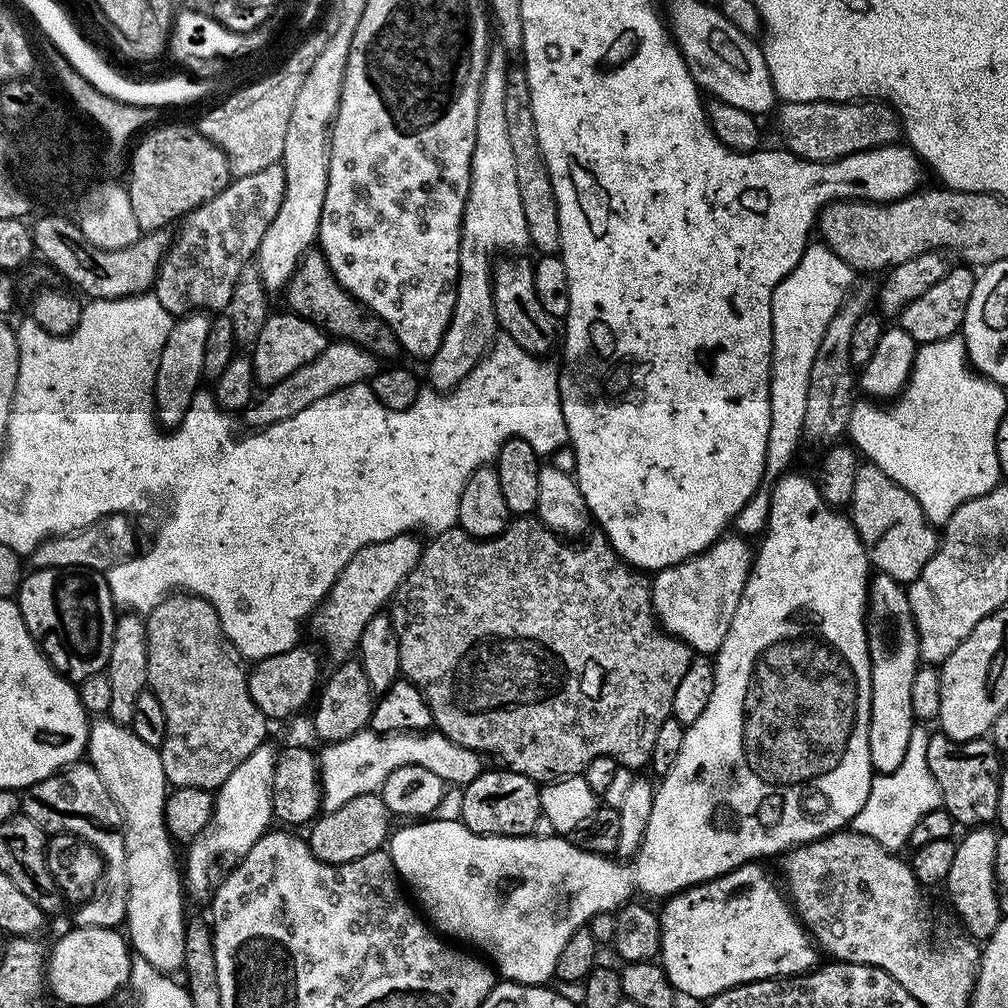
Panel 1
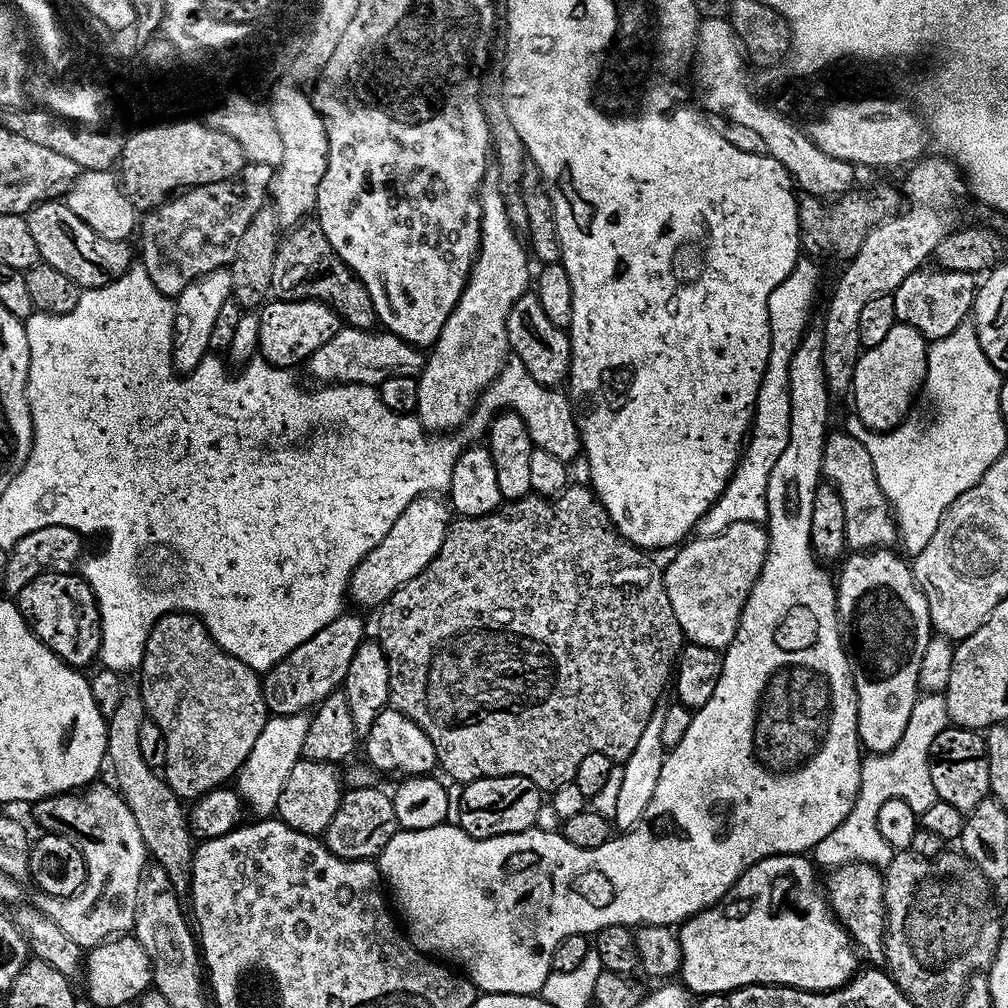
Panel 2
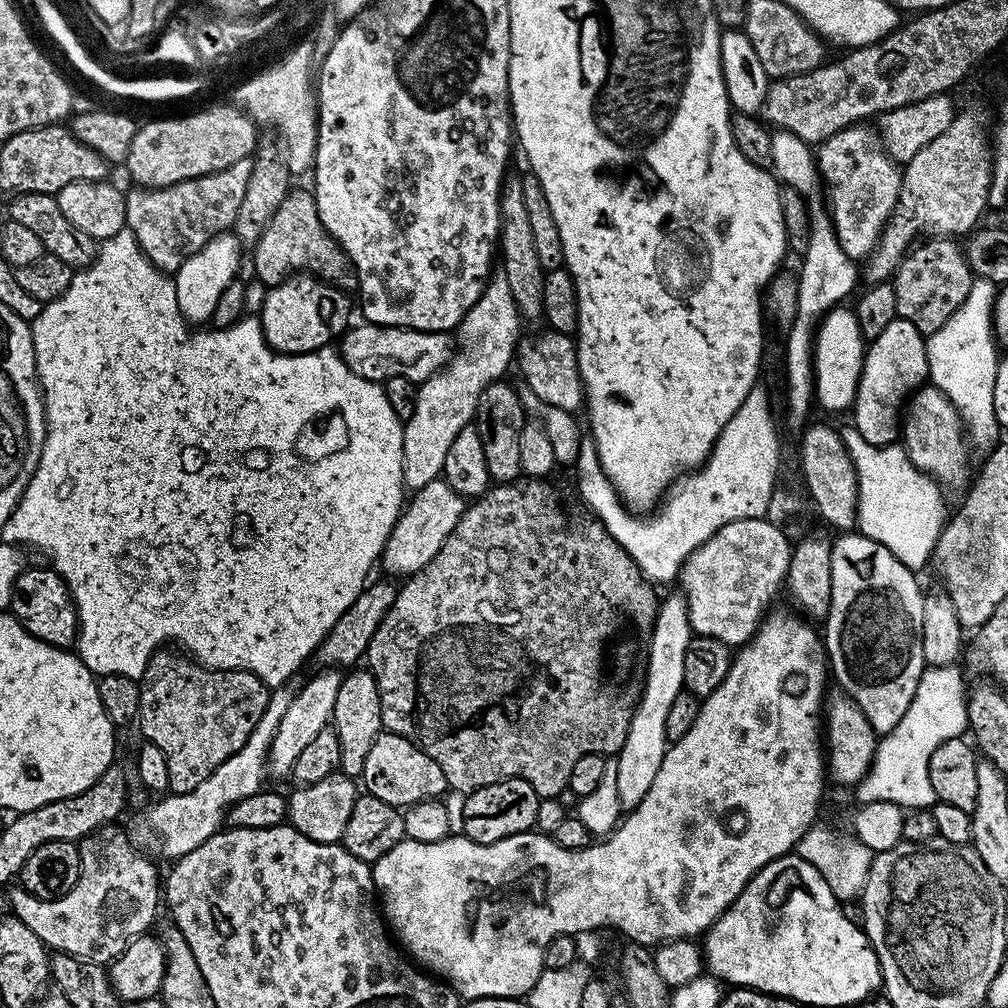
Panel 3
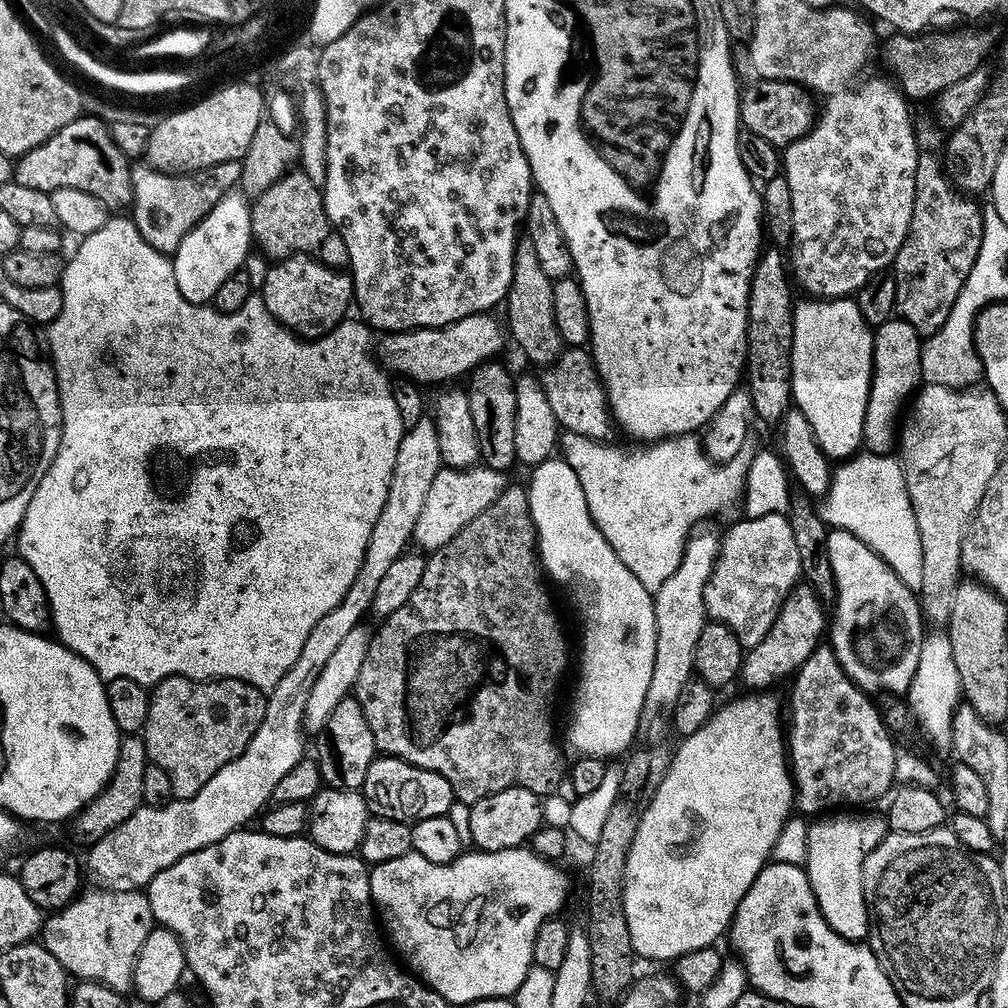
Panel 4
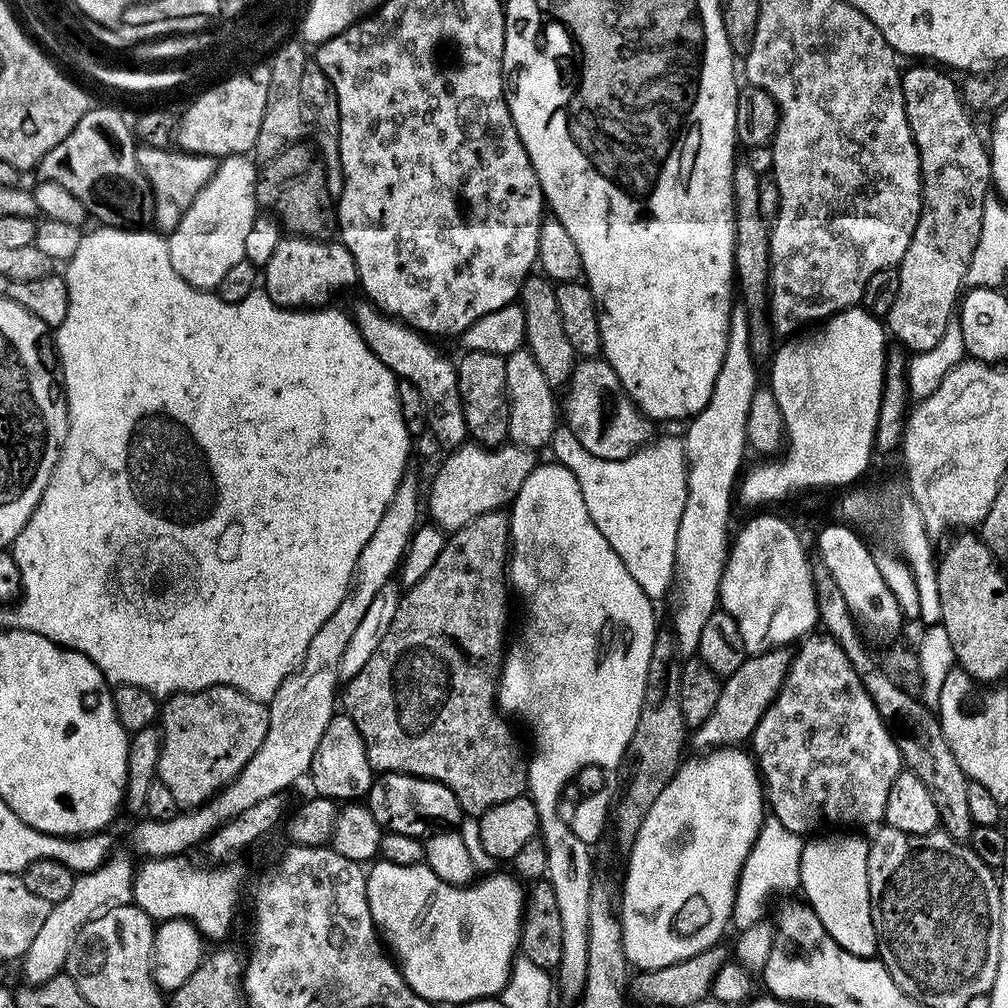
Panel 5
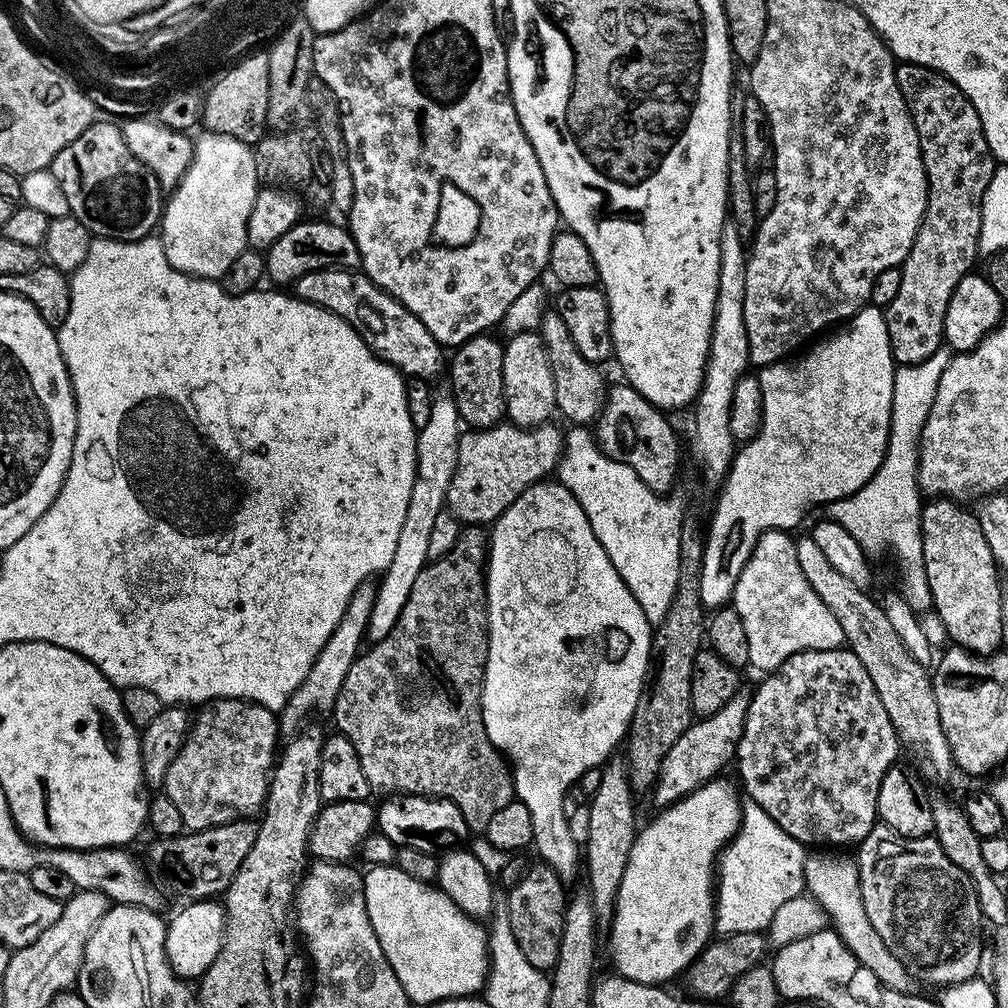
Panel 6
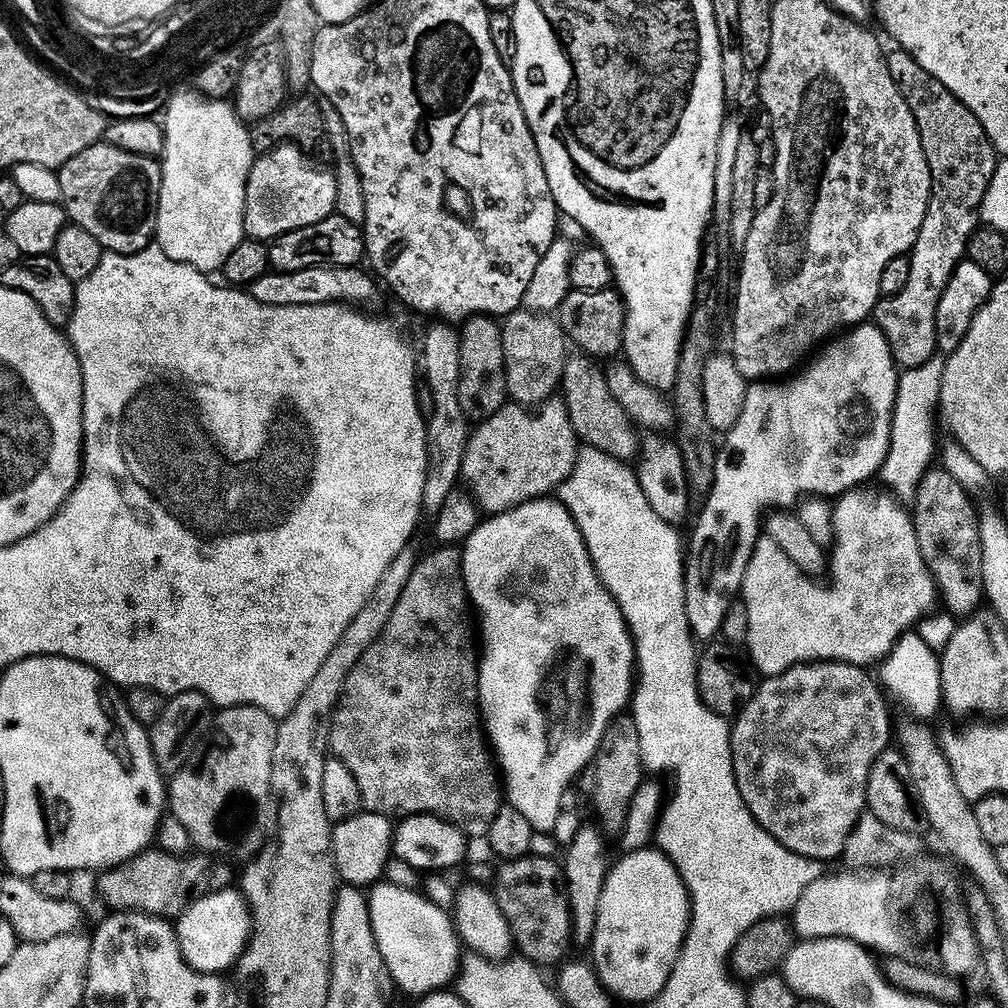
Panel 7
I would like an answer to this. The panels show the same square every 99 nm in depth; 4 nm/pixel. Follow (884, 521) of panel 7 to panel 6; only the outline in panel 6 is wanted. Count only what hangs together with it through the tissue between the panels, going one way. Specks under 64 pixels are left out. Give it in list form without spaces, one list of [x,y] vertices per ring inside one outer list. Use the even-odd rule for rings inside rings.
[[[787,531],[760,535],[746,566],[742,566],[742,574],[738,574],[730,604],[738,610],[742,626],[746,626],[746,642],[750,642],[748,664],[761,668],[761,673],[771,672],[799,652],[830,650],[844,644],[838,618],[830,614],[826,602],[814,594],[810,582],[802,575],[795,539]]]

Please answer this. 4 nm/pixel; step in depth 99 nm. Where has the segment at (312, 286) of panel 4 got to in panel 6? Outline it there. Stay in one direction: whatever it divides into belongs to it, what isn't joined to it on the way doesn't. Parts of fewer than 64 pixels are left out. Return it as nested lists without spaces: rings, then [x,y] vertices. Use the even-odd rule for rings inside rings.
[[[305,219],[295,224],[278,242],[274,242],[266,250],[264,267],[267,279],[273,280],[276,286],[295,285],[296,279],[302,274],[310,274],[310,270],[326,270],[327,268],[360,268],[358,246],[352,233],[343,223],[331,224],[328,220]],[[288,284],[288,285],[284,285]]]

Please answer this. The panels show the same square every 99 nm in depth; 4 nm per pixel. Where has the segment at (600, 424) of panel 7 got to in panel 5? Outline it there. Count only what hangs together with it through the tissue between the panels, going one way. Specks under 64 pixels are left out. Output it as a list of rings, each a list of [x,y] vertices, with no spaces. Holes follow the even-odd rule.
[[[533,274],[524,279],[520,288],[518,303],[526,318],[526,334],[524,342],[530,354],[534,354],[534,362],[542,370],[546,382],[554,390],[560,390],[568,383],[572,371],[576,368],[578,357],[574,346],[566,338],[566,329],[562,326],[562,313],[558,310],[556,284],[540,274]]]

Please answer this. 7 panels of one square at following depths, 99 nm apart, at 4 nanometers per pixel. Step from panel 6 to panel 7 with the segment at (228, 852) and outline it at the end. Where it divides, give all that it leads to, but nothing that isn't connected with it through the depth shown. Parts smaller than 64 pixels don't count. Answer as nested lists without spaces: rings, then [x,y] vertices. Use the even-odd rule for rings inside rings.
[[[149,846],[129,860],[114,864],[99,873],[96,892],[112,912],[145,912],[147,916],[176,918],[198,898],[229,887],[234,880],[233,865],[227,859],[207,852],[193,851],[186,856],[166,854],[161,848]]]

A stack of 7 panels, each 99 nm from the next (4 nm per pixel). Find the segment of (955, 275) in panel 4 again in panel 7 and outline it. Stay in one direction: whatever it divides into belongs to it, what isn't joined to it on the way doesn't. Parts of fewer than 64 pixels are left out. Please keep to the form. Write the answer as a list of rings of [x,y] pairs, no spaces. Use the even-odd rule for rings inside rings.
[[[892,50],[887,53],[888,69],[890,78],[898,86],[902,98],[910,106],[910,114],[914,114],[914,122],[920,131],[922,142],[922,154],[926,154],[926,162],[930,166],[930,178],[932,189],[926,206],[926,214],[922,218],[922,226],[916,235],[916,241],[912,244],[912,251],[908,256],[910,262],[910,274],[906,277],[906,286],[898,290],[898,294],[883,297],[876,302],[871,319],[882,330],[886,342],[890,346],[890,354],[901,369],[922,366],[932,356],[937,355],[936,347],[936,310],[938,298],[942,298],[942,290],[946,288],[946,282],[950,280],[950,274],[959,266],[961,260],[965,259],[968,250],[968,239],[972,237],[974,230],[978,227],[980,215],[980,203],[986,194],[986,186],[990,178],[994,178],[994,170],[998,153],[990,142],[986,130],[982,130],[982,122],[974,118],[974,114],[965,104],[934,74],[922,70],[916,59],[903,50]]]

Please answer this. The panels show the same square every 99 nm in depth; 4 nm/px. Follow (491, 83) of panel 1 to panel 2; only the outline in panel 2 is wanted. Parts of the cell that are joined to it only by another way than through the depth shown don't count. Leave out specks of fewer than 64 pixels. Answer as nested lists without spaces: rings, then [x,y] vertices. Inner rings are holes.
[[[495,178],[485,179],[480,187],[480,205],[482,218],[476,261],[454,310],[450,310],[450,318],[446,318],[446,326],[442,326],[442,334],[438,334],[435,344],[431,345],[424,369],[417,379],[414,415],[432,434],[459,429],[471,416],[481,394],[504,368],[504,361],[510,356],[506,318],[510,306],[514,306],[514,302],[530,288],[530,252],[506,214],[506,202],[502,202],[500,183]]]

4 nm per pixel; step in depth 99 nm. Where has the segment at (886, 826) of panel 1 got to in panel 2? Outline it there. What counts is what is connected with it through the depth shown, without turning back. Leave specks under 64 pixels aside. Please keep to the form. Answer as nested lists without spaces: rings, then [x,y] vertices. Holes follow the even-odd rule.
[[[924,694],[917,699],[910,710],[910,720],[906,722],[906,730],[902,730],[902,738],[898,738],[898,746],[894,750],[872,754],[860,765],[860,793],[856,796],[856,804],[850,814],[814,849],[814,860],[821,869],[841,868],[844,864],[875,864],[883,870],[893,858],[894,849],[879,833],[878,812],[888,799],[901,799],[919,814],[925,812],[936,800],[936,791],[930,782],[928,755],[930,746],[944,728],[949,727],[948,707],[943,695]]]

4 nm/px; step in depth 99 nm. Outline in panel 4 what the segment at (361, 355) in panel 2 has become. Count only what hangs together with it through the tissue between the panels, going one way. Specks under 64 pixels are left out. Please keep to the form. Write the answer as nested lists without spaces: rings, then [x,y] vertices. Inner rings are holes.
[[[479,312],[473,316],[466,318],[458,318],[458,322],[450,322],[441,328],[413,328],[407,332],[389,332],[379,337],[378,343],[375,345],[374,352],[378,357],[379,363],[383,365],[389,373],[399,374],[401,377],[407,377],[420,386],[426,384],[440,384],[445,382],[456,382],[461,378],[467,377],[473,368],[477,368],[479,364],[491,361],[504,348],[504,340],[506,344],[506,332],[500,324],[495,320],[495,315],[487,312]]]

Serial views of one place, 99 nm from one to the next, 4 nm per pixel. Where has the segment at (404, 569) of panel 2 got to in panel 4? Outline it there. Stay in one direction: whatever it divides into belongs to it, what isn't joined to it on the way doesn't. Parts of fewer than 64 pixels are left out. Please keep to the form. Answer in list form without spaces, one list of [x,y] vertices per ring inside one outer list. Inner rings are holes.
[[[483,466],[441,467],[440,472],[434,474],[434,482],[426,493],[425,504],[422,505],[422,514],[418,514],[418,522],[414,525],[412,538],[415,547],[431,554],[446,546],[446,542],[450,542],[450,538],[454,538],[454,534],[458,534],[458,530],[466,526],[466,522],[478,518],[478,514],[482,514],[482,510],[486,510],[486,506],[490,506],[490,502],[494,502],[494,498],[498,498],[498,494],[509,487],[508,478],[505,473]]]

